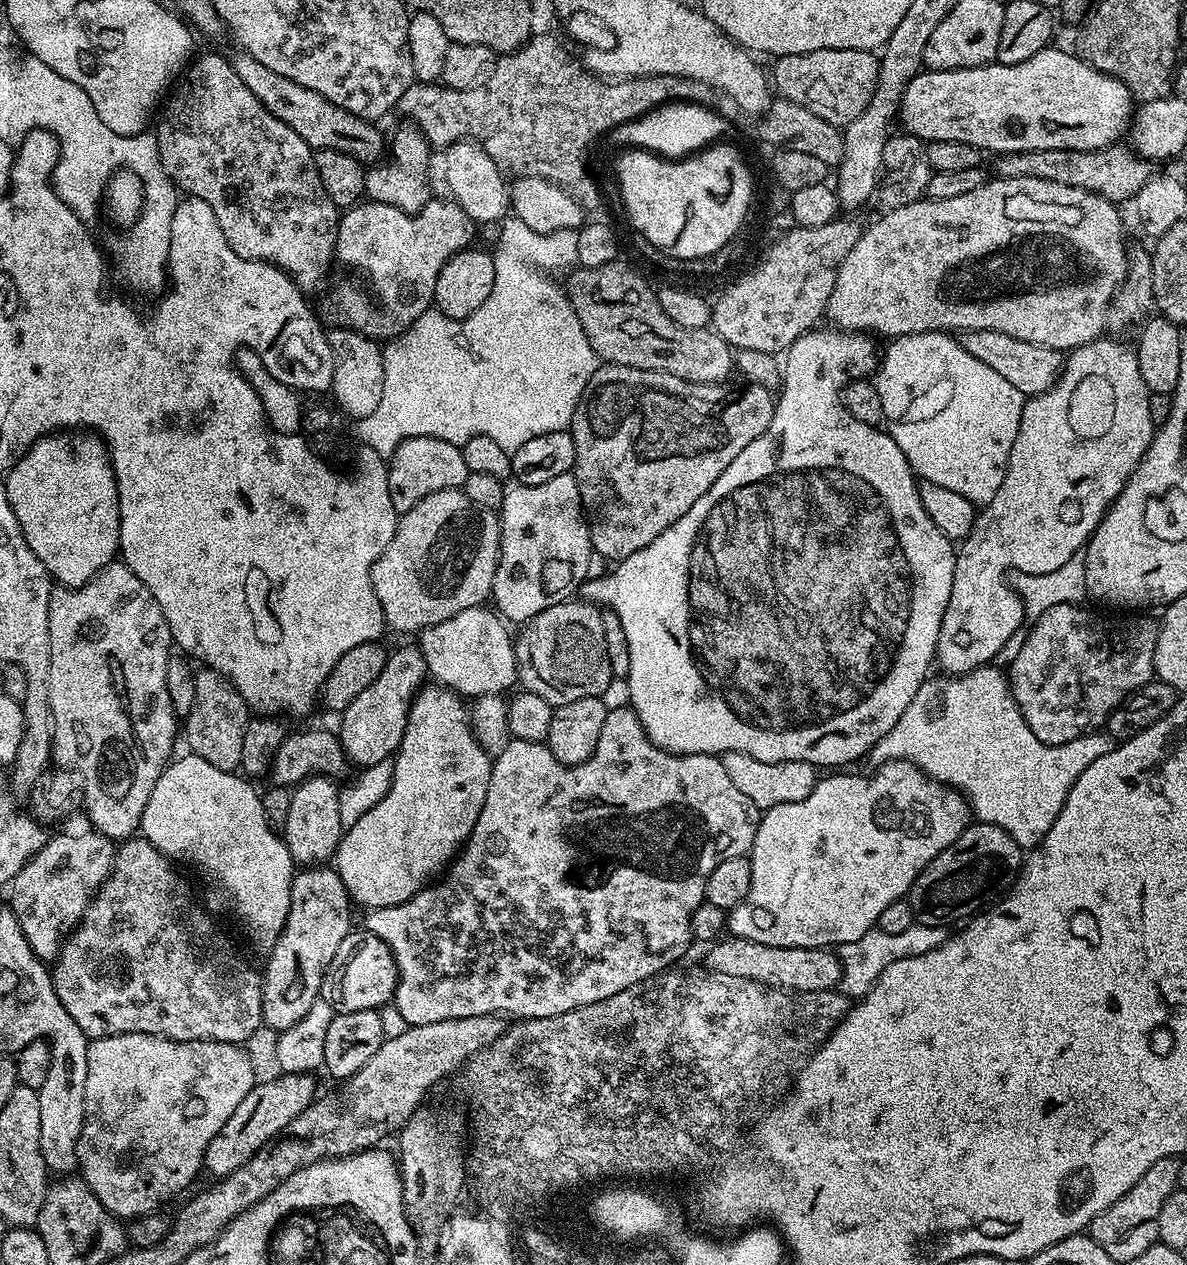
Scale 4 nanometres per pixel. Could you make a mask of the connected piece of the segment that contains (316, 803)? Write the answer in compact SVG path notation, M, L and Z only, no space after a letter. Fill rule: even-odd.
M310 776L302 783L295 785L290 814L282 826L284 845L290 850L293 861L300 866L320 866L331 861L336 855L340 837L344 835L342 818L338 814L340 788L329 777Z

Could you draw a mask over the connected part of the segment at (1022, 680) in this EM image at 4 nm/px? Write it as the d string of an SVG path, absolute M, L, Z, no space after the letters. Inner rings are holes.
M1079 603L1054 605L1045 613L1035 617L1032 629L1028 632L1028 637L1024 640L1024 645L1016 652L1016 657L1012 660L1012 665L1007 665L1006 675L1008 677L1008 686L1012 696L1016 699L1018 705L1024 712L1026 722L1030 730L1034 730L1034 738L1038 738L1047 744L1065 744L1074 742L1074 738L1079 736L1091 736L1093 732L1103 729L1108 723L1108 716L1122 703L1132 692L1137 692L1140 687L1147 684L1154 676L1154 646L1158 646L1159 623L1155 619L1151 620L1144 614L1128 614L1125 620L1115 620L1112 616L1096 617L1090 609L1084 608Z

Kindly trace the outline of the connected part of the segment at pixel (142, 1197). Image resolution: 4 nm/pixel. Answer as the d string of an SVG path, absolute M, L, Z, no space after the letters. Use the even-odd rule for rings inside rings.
M131 1032L107 1036L101 1040L93 1040L88 1045L86 1054L86 1098L84 1099L84 1125L80 1141L76 1147L78 1172L84 1181L94 1190L94 1194L102 1202L107 1212L124 1222L131 1222L142 1216L153 1215L171 1196L176 1196L199 1172L202 1172L204 1152L210 1142L226 1126L230 1114L238 1110L238 1102L250 1094L252 1087L258 1082L258 1075L252 1069L252 1060L244 1053L245 1049L238 1044L227 1044L222 1040L171 1040L165 1036Z

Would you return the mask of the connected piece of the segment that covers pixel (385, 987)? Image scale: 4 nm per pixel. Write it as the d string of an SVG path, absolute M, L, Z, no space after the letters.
M353 930L349 932L346 938L342 938L342 946L334 954L334 958L328 964L326 974L322 978L320 987L320 999L325 1000L333 1007L335 1013L353 1012L354 1010L377 1010L383 1009L383 1004L393 999L396 994L396 983L400 981L398 966L390 946L382 942L374 933L367 930Z

